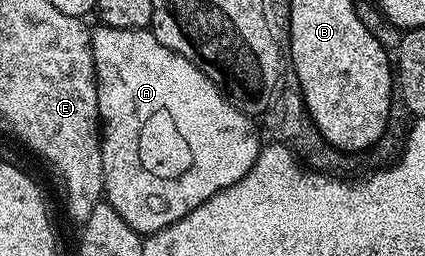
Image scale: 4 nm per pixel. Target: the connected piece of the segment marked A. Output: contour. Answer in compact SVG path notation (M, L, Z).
M100 24L92 30L92 55L96 69L96 91L98 92L98 112L102 123L100 147L102 148L102 172L104 173L104 198L124 220L134 228L137 234L147 236L157 234L162 228L182 220L194 212L203 202L209 202L218 192L230 188L238 180L242 180L250 168L254 168L254 160L258 160L262 149L261 131L251 117L239 110L211 80L190 60L183 58L178 52L166 48L159 42L151 29L127 30L126 28L110 28Z

